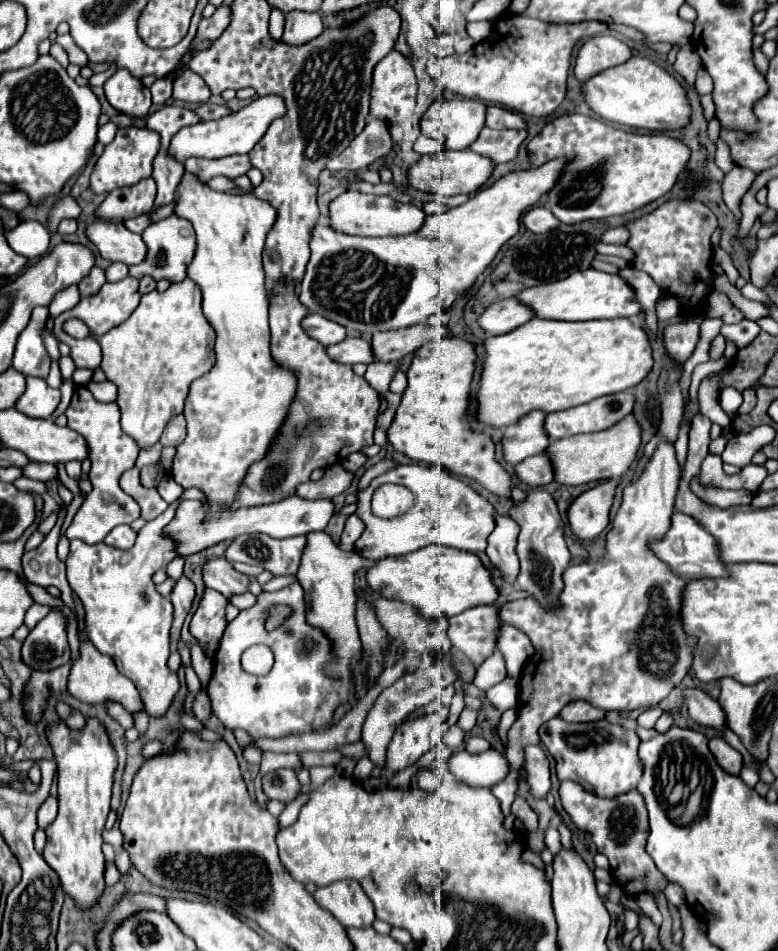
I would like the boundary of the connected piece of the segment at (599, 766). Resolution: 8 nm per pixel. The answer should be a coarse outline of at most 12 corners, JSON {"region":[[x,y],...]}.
{"region":[[556,716],[538,734],[560,782],[596,796],[634,790],[636,732]]}

